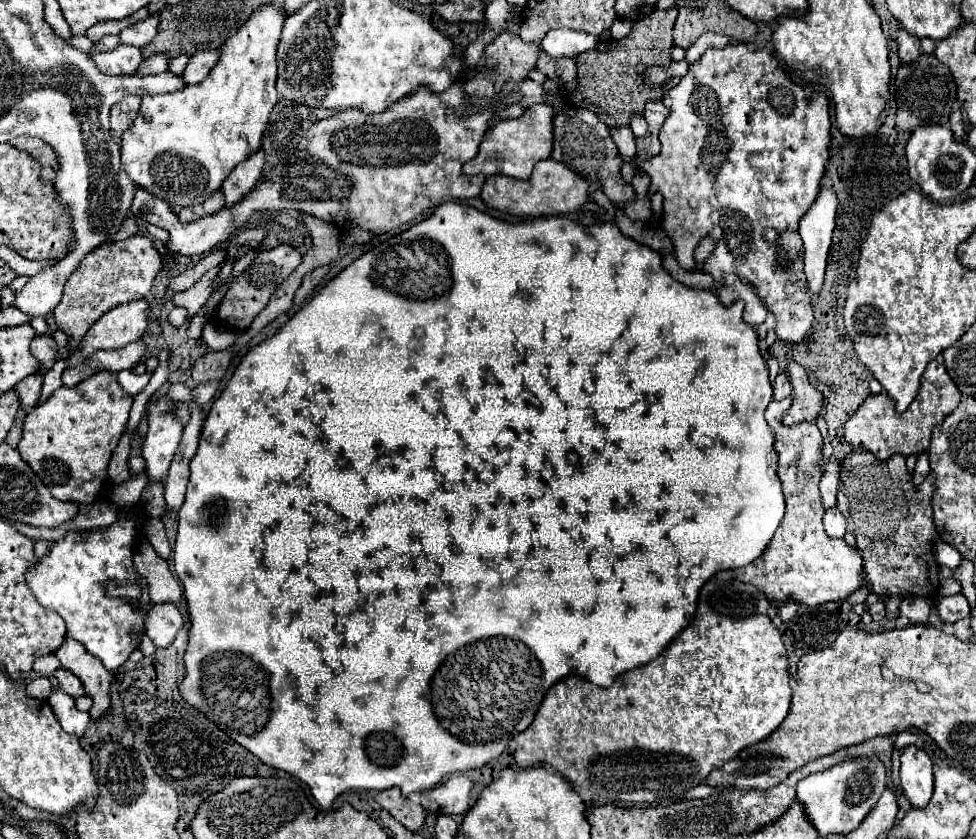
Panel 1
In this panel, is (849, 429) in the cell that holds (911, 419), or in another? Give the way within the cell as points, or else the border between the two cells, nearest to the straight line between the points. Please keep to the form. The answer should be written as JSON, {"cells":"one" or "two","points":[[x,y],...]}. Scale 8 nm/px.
{"cells":"one","points":[[875,426]]}

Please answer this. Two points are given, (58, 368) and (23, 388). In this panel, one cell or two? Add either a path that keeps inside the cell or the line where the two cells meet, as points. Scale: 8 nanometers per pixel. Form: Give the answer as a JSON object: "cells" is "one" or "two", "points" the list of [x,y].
{"cells":"two","points":[[37,405],[38,398],[40,398],[40,394],[43,388],[45,374]]}

